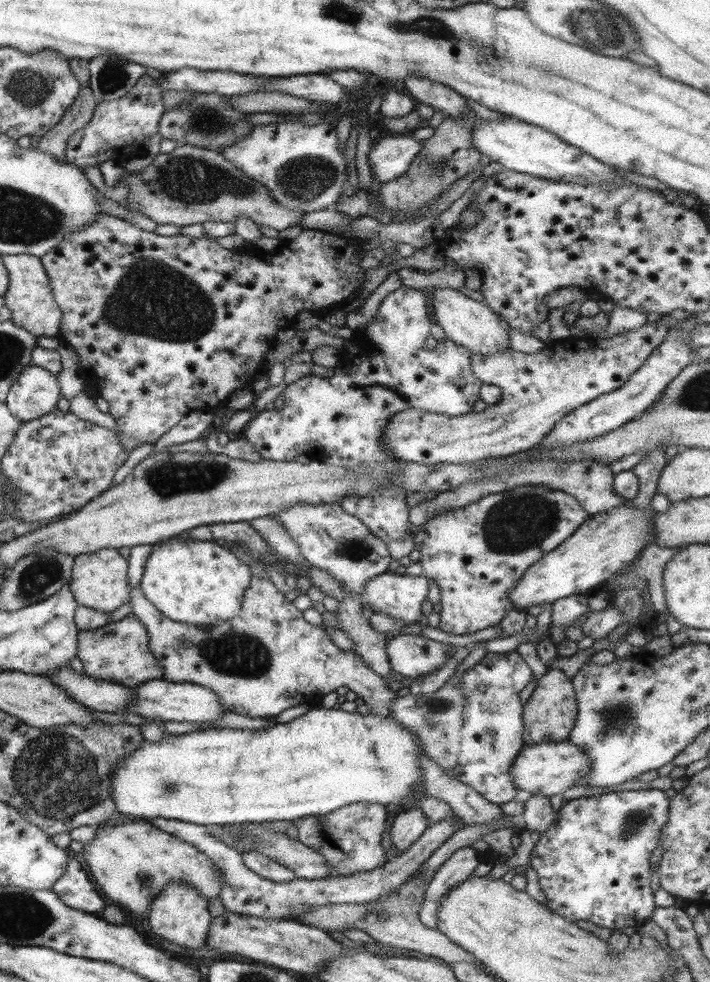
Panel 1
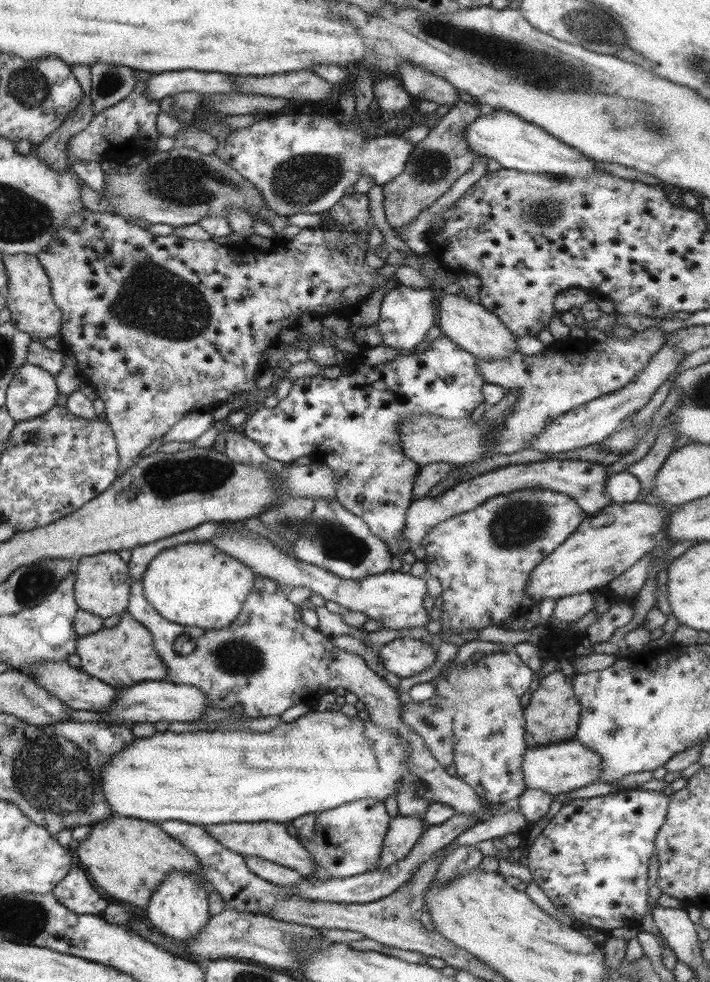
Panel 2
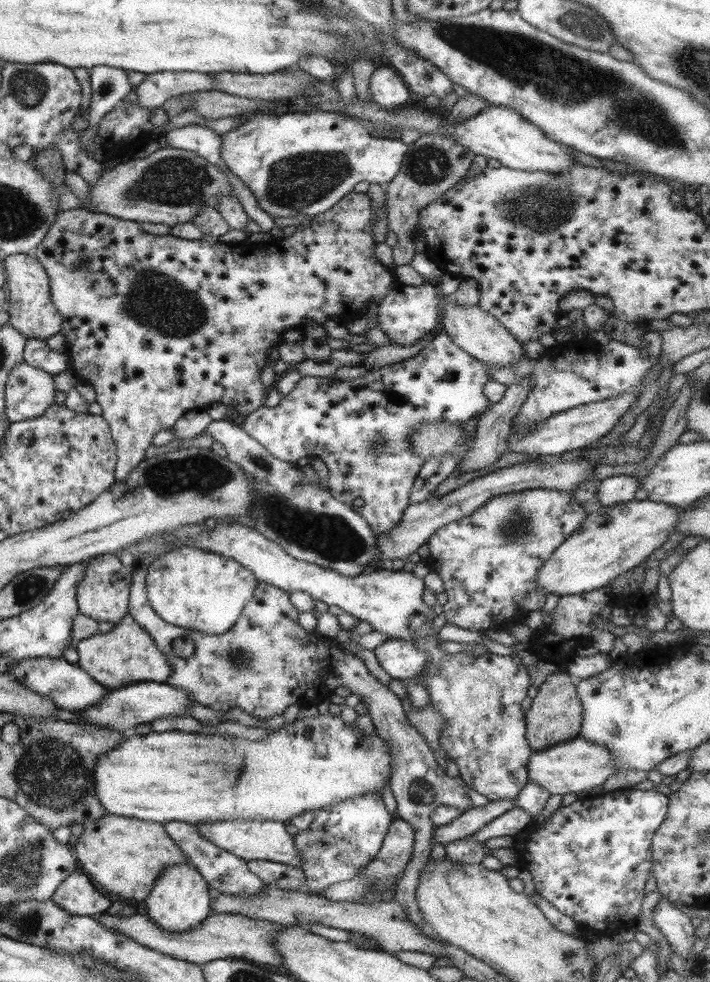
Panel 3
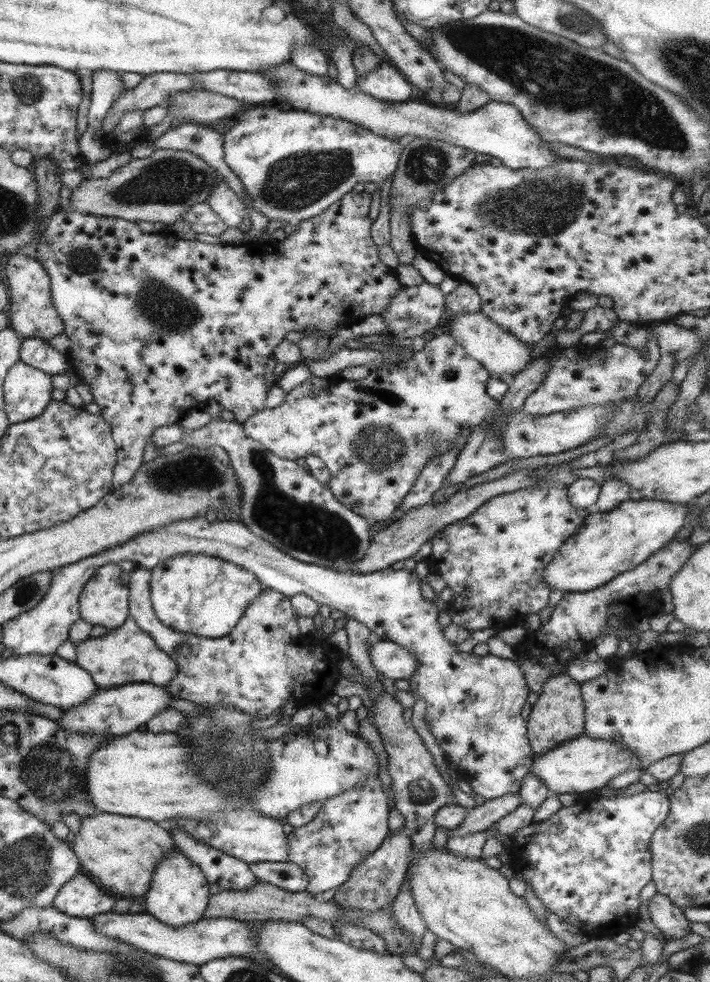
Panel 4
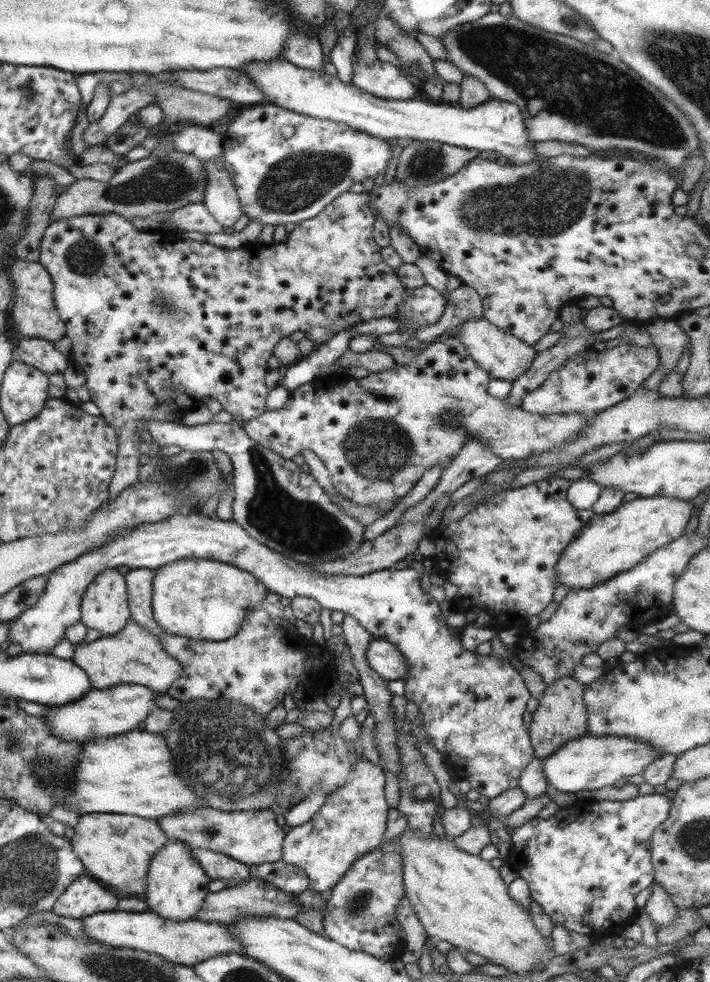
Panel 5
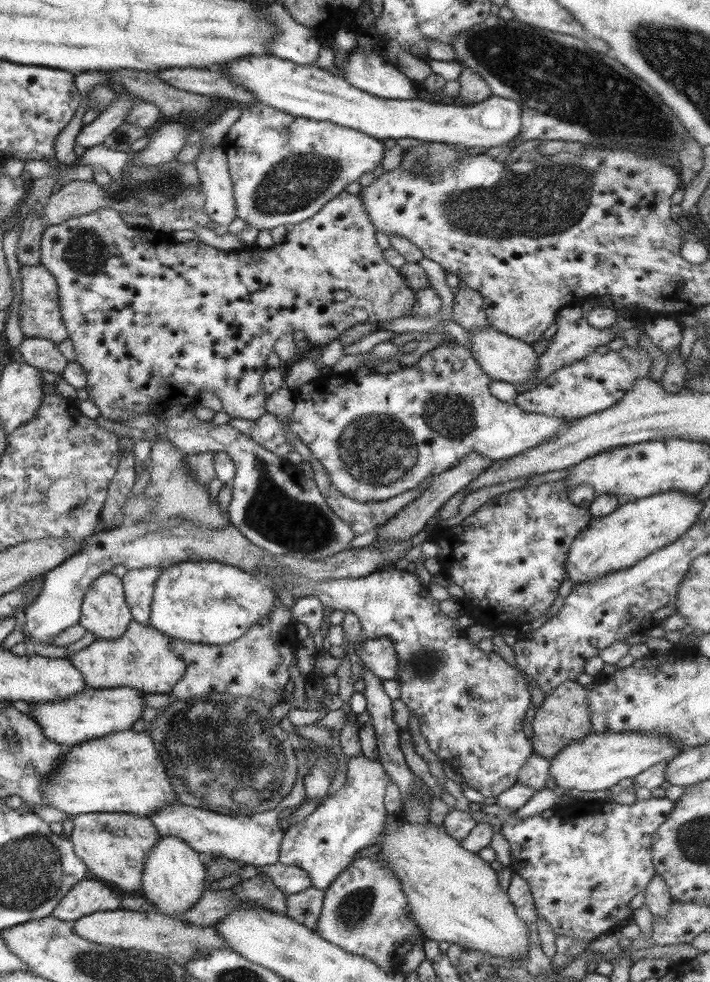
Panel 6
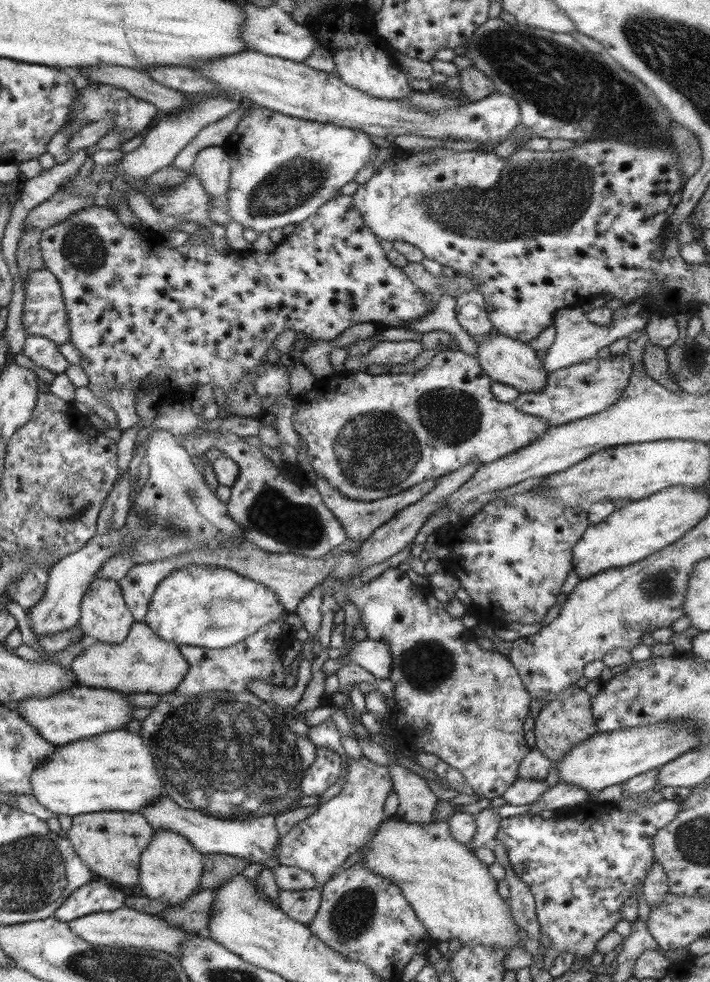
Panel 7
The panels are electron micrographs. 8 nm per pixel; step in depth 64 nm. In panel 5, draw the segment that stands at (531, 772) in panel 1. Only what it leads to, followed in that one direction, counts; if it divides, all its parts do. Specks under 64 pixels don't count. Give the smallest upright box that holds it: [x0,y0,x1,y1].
[542,734,660,792]

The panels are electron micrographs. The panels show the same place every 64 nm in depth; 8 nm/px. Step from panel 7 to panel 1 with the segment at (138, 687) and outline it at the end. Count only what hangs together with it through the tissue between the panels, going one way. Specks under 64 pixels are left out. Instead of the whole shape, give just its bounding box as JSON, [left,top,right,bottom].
[77,613,162,688]

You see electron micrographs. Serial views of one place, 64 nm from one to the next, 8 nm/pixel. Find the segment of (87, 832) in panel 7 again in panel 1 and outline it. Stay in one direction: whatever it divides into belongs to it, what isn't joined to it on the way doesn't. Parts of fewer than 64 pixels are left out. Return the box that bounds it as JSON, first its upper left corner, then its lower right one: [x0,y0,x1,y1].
[81,819,220,918]

